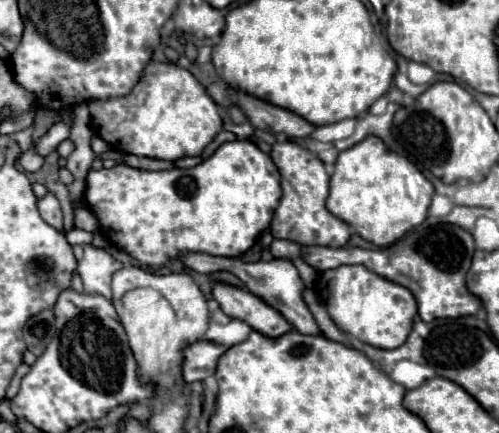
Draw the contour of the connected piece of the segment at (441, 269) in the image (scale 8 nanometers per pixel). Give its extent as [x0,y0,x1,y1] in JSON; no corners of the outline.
[304,223,480,323]

